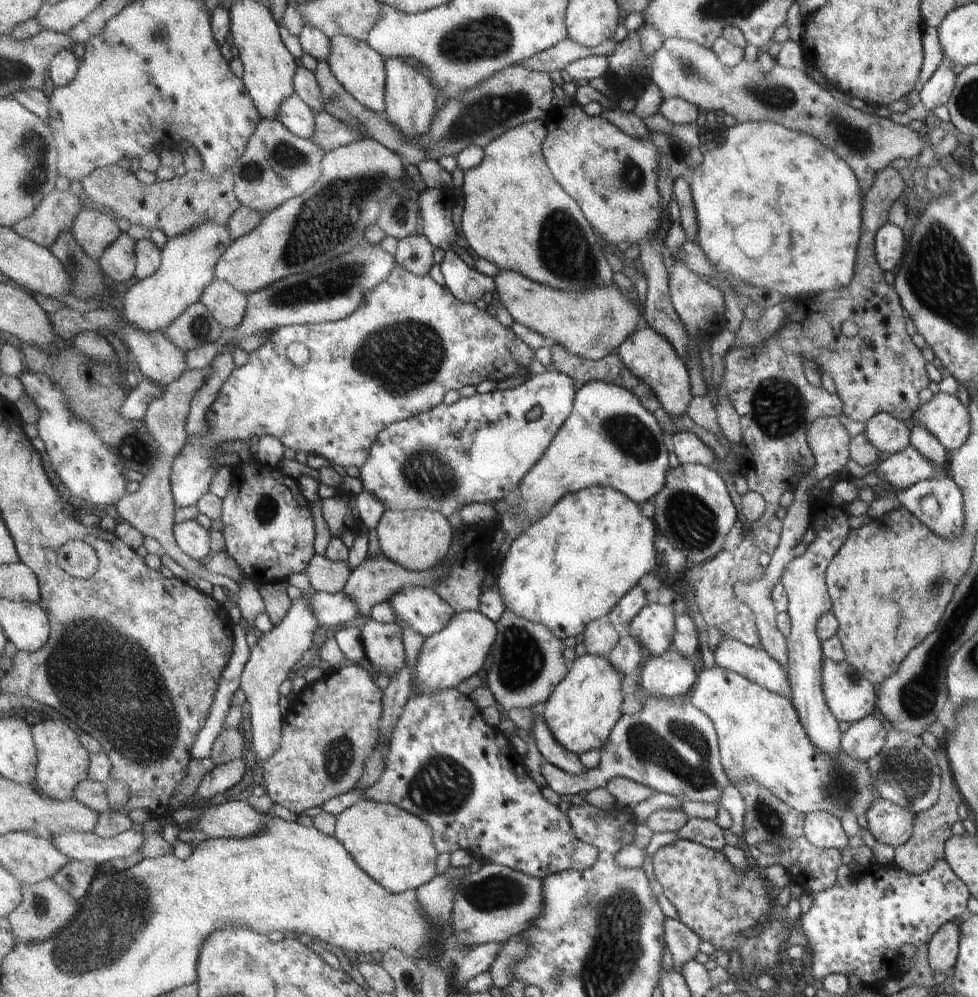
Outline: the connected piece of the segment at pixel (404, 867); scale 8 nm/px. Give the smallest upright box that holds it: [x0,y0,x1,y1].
[337,799,438,893]

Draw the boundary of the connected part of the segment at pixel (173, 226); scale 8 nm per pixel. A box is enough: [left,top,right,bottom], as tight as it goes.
[82,165,243,241]

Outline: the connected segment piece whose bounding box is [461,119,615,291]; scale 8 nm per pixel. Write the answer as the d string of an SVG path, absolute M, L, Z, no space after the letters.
M547 121L524 123L499 136L486 149L484 162L465 171L462 190L465 212L461 226L472 246L472 253L496 263L501 270L525 274L539 283L565 291L589 291L615 283L615 273L600 244L597 230L592 228L580 204L558 182L545 157L545 142L549 138Z

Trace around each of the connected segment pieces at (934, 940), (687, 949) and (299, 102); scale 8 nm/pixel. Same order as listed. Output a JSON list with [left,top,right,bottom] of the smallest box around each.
[[928,920,961,976],[665,917,701,974],[276,95,317,139]]

